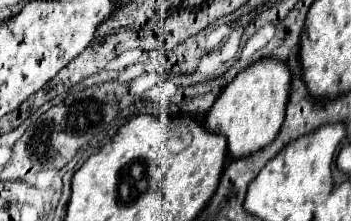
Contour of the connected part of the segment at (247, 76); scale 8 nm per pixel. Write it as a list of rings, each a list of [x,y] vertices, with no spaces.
[[[260,59],[248,69],[240,71],[234,81],[220,93],[212,109],[206,115],[204,127],[210,133],[222,133],[228,139],[228,153],[238,157],[248,157],[258,149],[264,149],[284,123],[284,111],[290,93],[290,71],[286,65],[274,59]]]

